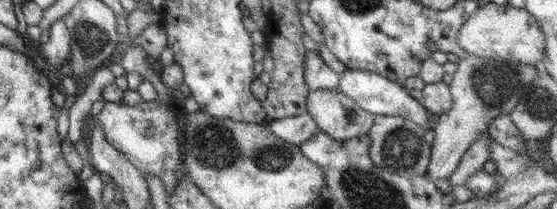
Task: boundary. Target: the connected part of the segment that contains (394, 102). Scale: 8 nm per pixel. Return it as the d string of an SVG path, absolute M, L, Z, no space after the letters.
M347 69L341 76L339 91L352 98L353 101L356 101L362 110L375 116L399 116L407 118L409 121L423 126L426 130L432 128L429 118L434 118L435 114L430 113L420 101L418 102L414 99L408 89L401 84L392 82L392 80L380 76L380 74L364 70Z

